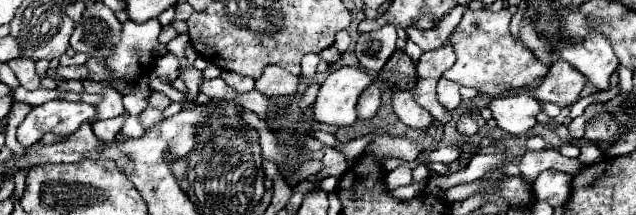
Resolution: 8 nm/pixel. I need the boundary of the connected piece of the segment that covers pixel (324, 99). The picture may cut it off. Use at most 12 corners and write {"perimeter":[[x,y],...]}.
{"perimeter":[[330,72],[312,106],[330,126],[356,122],[358,96],[372,76]]}

